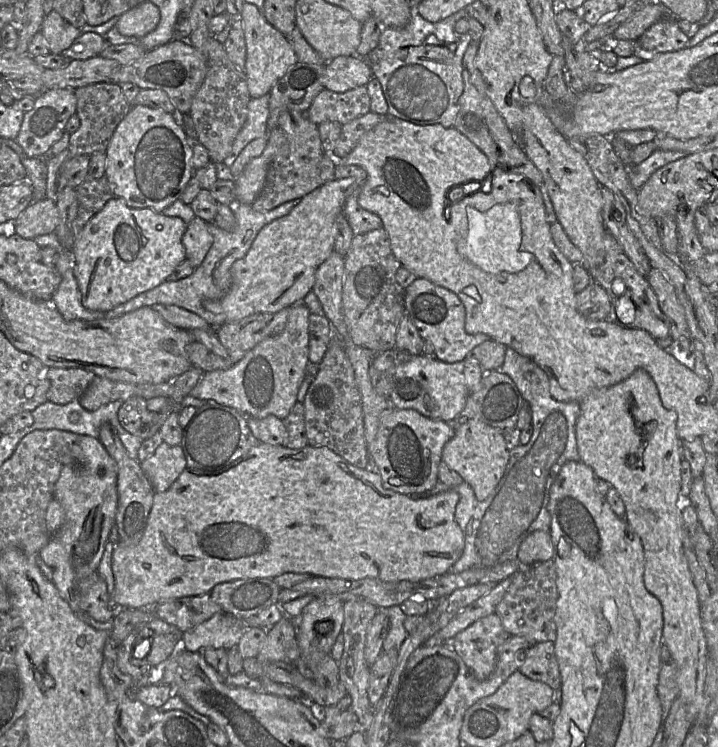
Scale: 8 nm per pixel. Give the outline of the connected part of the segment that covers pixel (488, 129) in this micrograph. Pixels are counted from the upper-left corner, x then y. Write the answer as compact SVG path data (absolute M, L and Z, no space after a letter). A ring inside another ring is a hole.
M471 43L463 57L462 75L464 90L459 101L459 111L454 123L454 128L466 136L487 156L493 168L500 168L507 172L522 174L537 187L544 185L541 172L526 156L516 138L509 130L505 120L497 111L489 96L487 84L481 72L475 67L475 57L478 48L479 43Z

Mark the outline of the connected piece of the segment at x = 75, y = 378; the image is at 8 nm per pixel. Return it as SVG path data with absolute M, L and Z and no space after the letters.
M46 368L45 375L50 381L47 401L60 405L79 400L96 377L80 368Z

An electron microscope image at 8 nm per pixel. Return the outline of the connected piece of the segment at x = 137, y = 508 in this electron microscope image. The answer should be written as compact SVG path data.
M105 423L101 426L98 439L118 465L118 507L114 524L114 528L116 528L118 533L117 545L124 547L134 546L139 542L144 533L155 491L140 467L141 462L130 458L110 424Z

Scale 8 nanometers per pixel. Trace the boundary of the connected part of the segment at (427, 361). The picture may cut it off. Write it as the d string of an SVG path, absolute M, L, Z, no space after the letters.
M425 354L413 356L404 363L396 363L389 396L392 407L414 409L431 419L453 421L465 408L469 396L480 387L485 372L479 363L470 357L447 363Z

